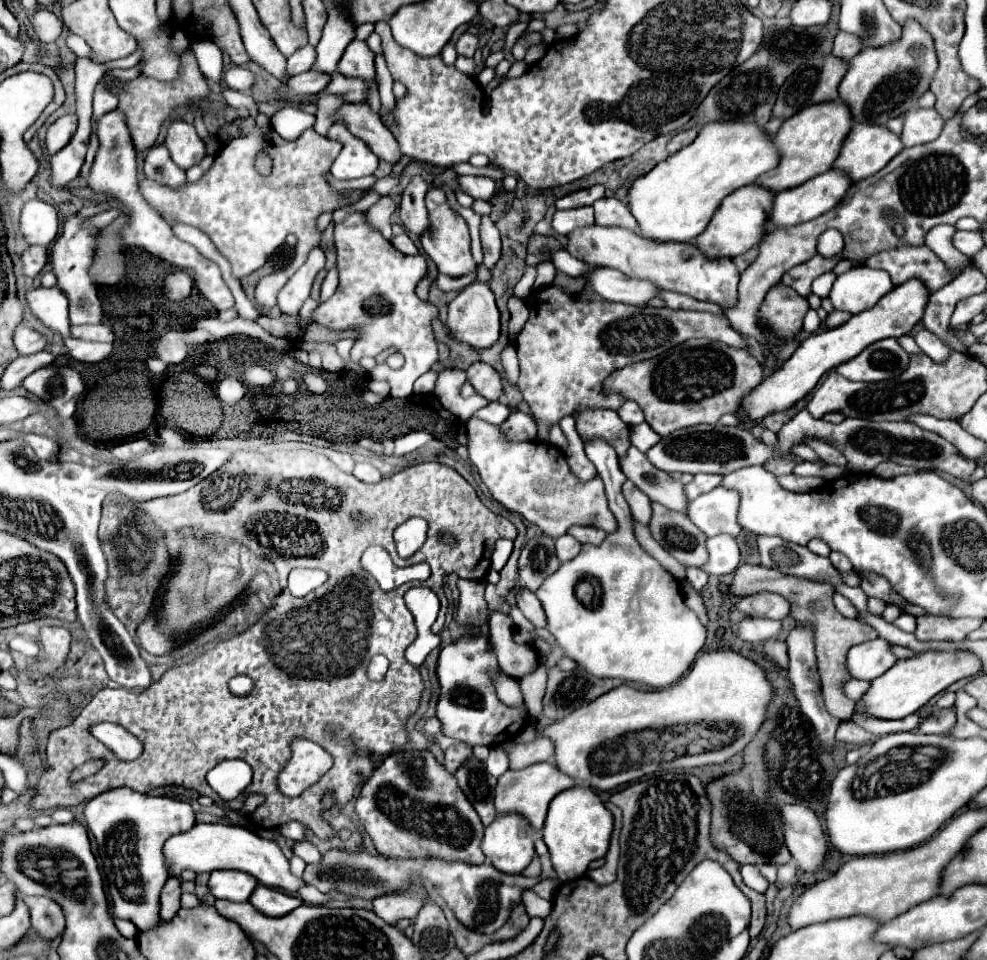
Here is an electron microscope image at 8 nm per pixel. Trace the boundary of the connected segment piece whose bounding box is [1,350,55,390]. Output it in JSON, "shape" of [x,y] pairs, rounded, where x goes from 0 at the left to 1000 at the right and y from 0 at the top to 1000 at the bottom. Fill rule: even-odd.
{"shape":[[[48,365],[44,367],[37,367],[37,369],[31,369],[31,371],[19,371],[17,375],[13,375],[3,394],[1,394],[1,404],[3,406],[13,406],[17,402],[21,402],[21,398],[33,388],[33,385],[40,385],[40,383],[46,383],[50,381],[52,377],[56,375],[56,371]]]}

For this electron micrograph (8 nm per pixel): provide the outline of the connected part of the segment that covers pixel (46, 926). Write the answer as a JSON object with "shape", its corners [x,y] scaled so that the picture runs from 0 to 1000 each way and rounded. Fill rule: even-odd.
{"shape":[[[23,933],[23,940],[31,950],[31,965],[44,977],[58,977],[66,967],[66,954],[62,944],[48,933]]]}

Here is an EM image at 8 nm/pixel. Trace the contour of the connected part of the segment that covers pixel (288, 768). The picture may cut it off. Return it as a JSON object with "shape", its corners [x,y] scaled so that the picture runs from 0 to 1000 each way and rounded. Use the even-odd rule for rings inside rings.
{"shape":[[[299,769],[295,773],[295,792],[289,796],[281,808],[283,825],[292,830],[300,830],[318,816],[337,798],[335,785],[323,775]]]}

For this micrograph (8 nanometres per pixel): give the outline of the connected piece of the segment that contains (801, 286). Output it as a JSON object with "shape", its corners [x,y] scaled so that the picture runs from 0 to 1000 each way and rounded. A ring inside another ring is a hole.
{"shape":[[[826,265],[822,271],[818,271],[818,273],[805,277],[805,279],[801,279],[799,283],[795,283],[793,290],[791,290],[791,294],[795,298],[801,298],[807,306],[818,308],[818,306],[822,306],[822,294],[828,288],[840,283],[850,271],[852,271],[852,265],[846,267],[846,269],[834,269],[834,267]]]}

